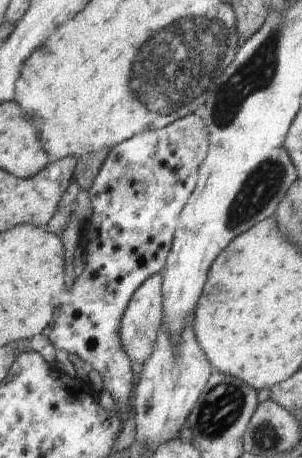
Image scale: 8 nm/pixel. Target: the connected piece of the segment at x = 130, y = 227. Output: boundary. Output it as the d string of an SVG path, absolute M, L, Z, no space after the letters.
M190 114L174 121L174 123L170 123L168 127L144 131L144 133L140 133L112 148L107 154L107 159L102 165L98 176L94 179L91 189L88 191L88 195L92 201L92 217L82 223L82 240L80 242L80 246L86 255L86 267L84 267L82 275L76 277L76 281L74 281L74 285L69 291L70 303L66 303L66 305L61 307L57 312L55 325L48 332L47 338L50 343L52 343L55 351L64 350L68 354L78 355L84 363L86 362L88 365L91 365L90 367L92 367L92 370L95 370L100 374L103 385L102 391L108 392L113 397L117 410L123 412L123 418L126 417L126 413L132 402L136 375L132 371L132 363L130 359L128 359L128 355L124 353L122 343L120 343L120 335L118 335L118 331L120 331L120 319L122 319L122 315L124 315L124 311L126 311L126 307L128 306L132 295L134 295L134 291L136 291L136 289L138 289L138 287L140 287L140 285L142 285L144 281L147 281L152 275L161 274L164 270L164 265L166 264L167 256L170 252L172 241L174 240L174 231L180 225L181 211L184 208L184 205L188 203L190 195L192 195L194 189L196 189L199 179L199 168L208 154L208 149L209 135L206 130L206 123L204 123L203 119L199 116Z

